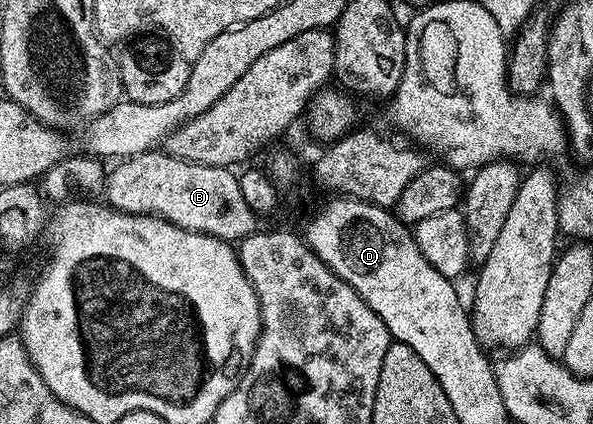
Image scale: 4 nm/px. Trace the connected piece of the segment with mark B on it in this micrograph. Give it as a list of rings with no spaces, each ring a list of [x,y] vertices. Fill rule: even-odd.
[[[163,151],[139,153],[137,157],[121,160],[117,165],[120,166],[113,173],[111,170],[107,174],[102,197],[105,197],[103,200],[111,208],[118,209],[121,213],[144,213],[148,217],[160,217],[183,229],[189,229],[195,233],[205,233],[233,243],[239,243],[251,233],[257,232],[258,215],[246,203],[246,198],[242,195],[240,178],[231,168],[183,161]]]

